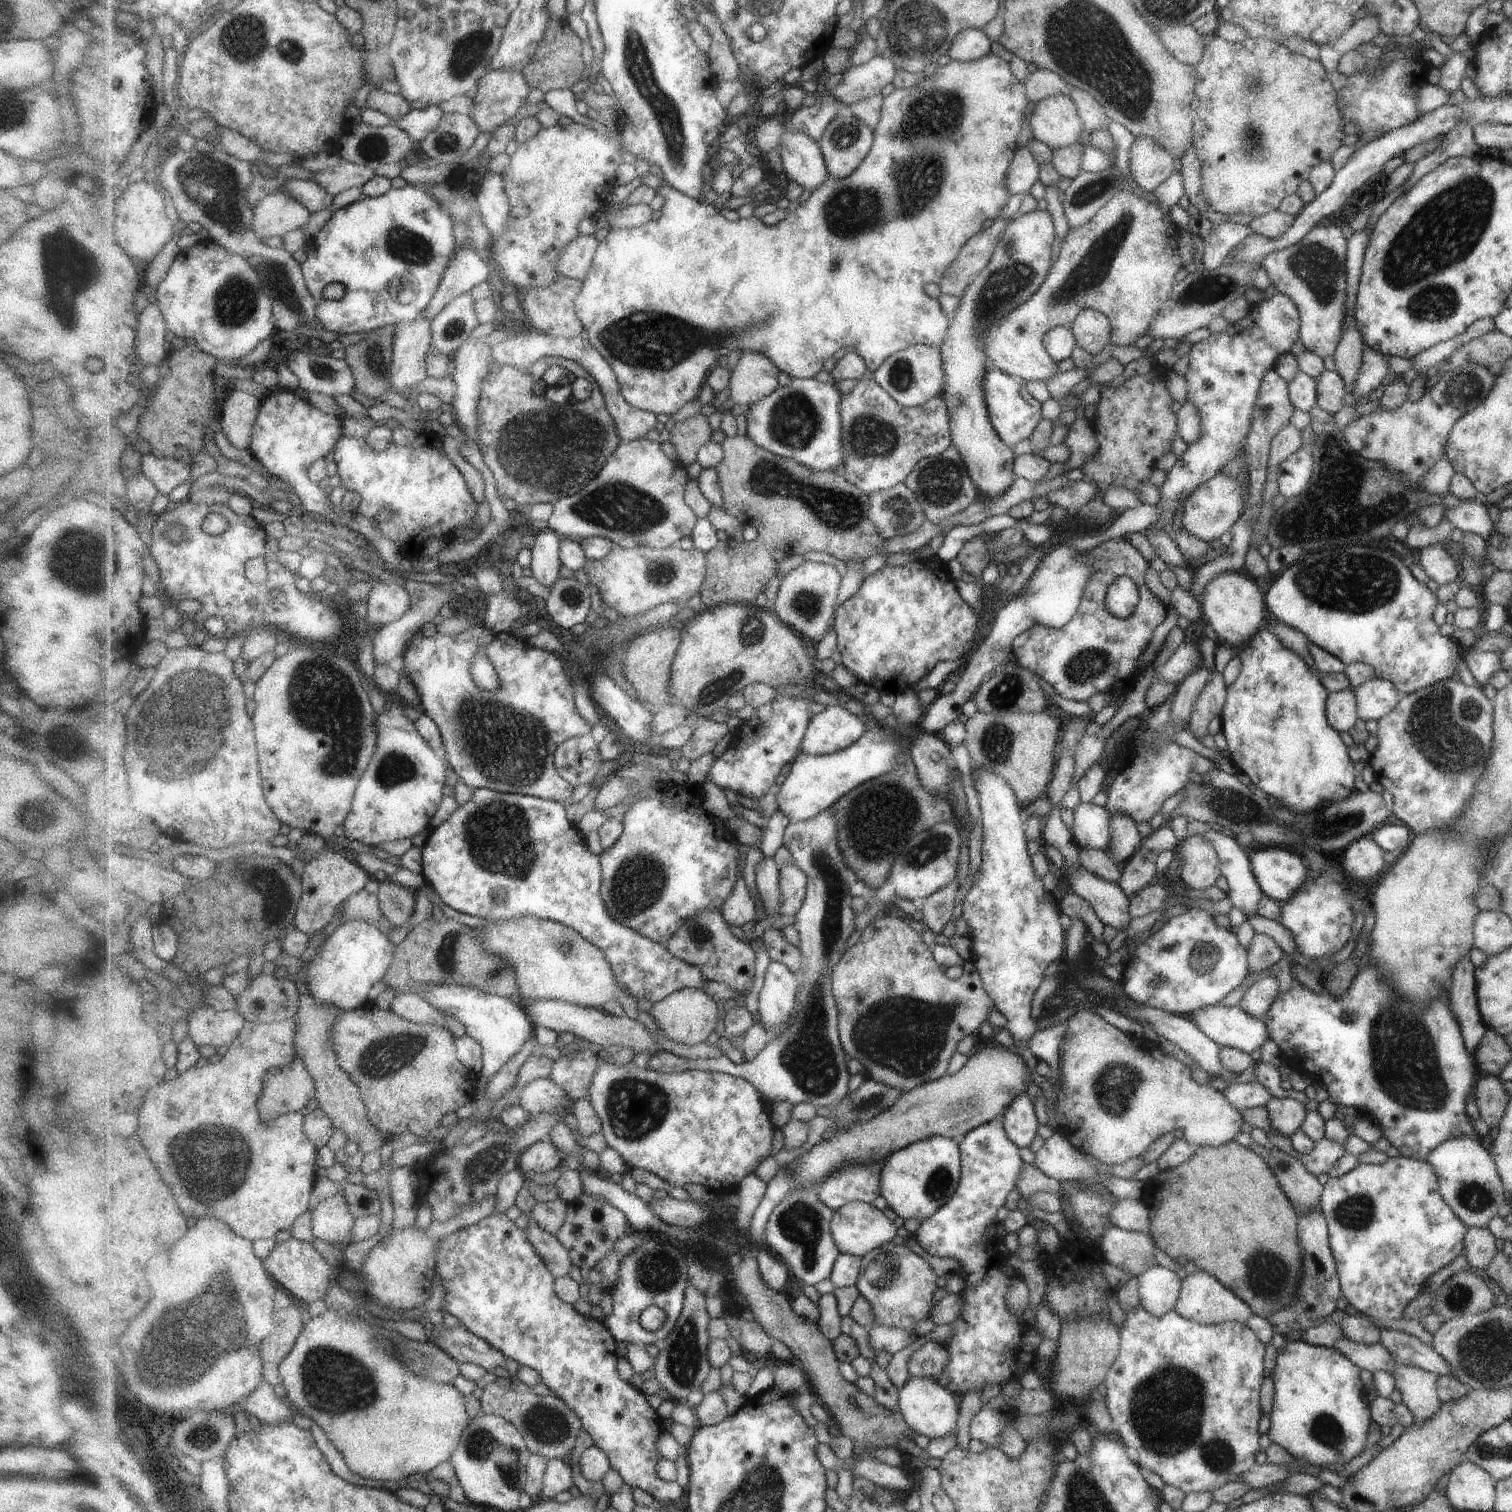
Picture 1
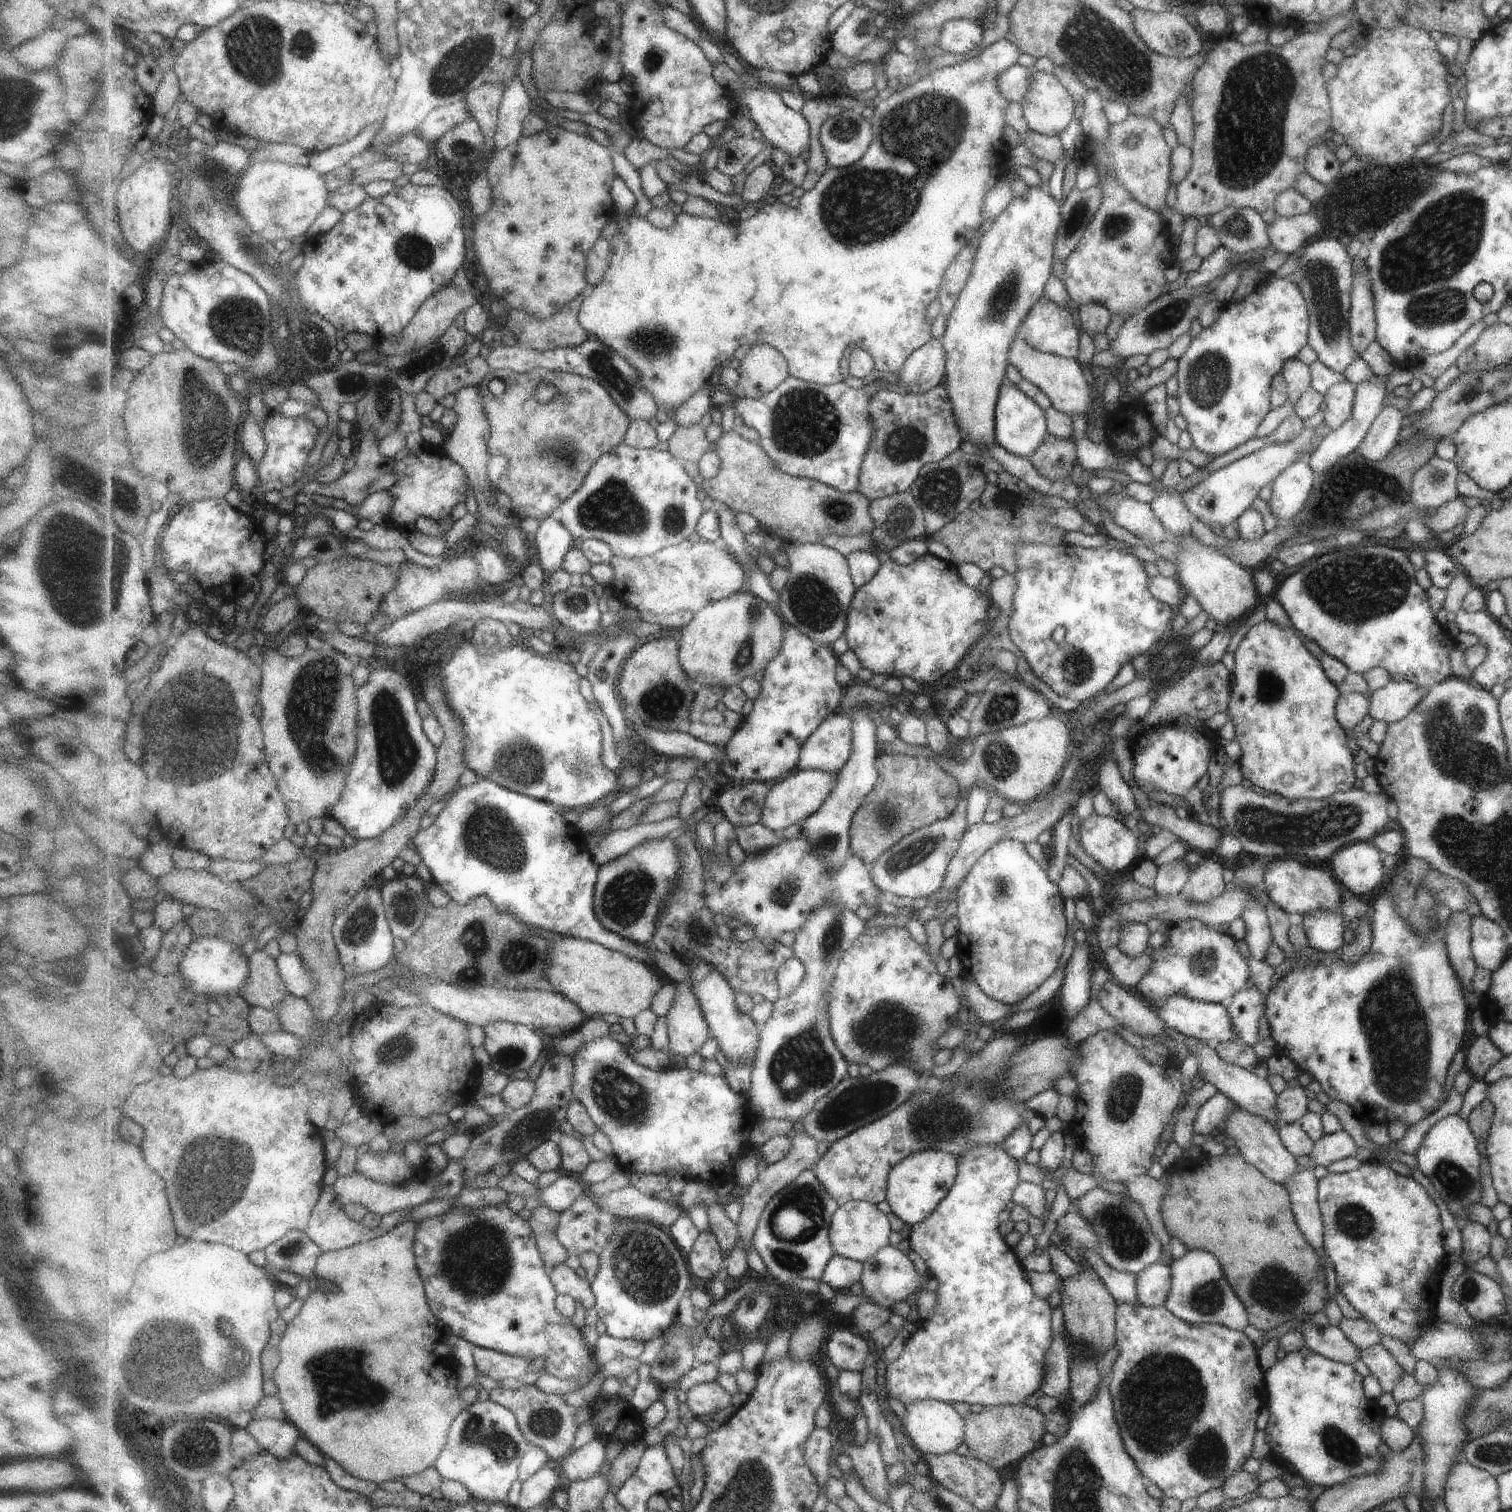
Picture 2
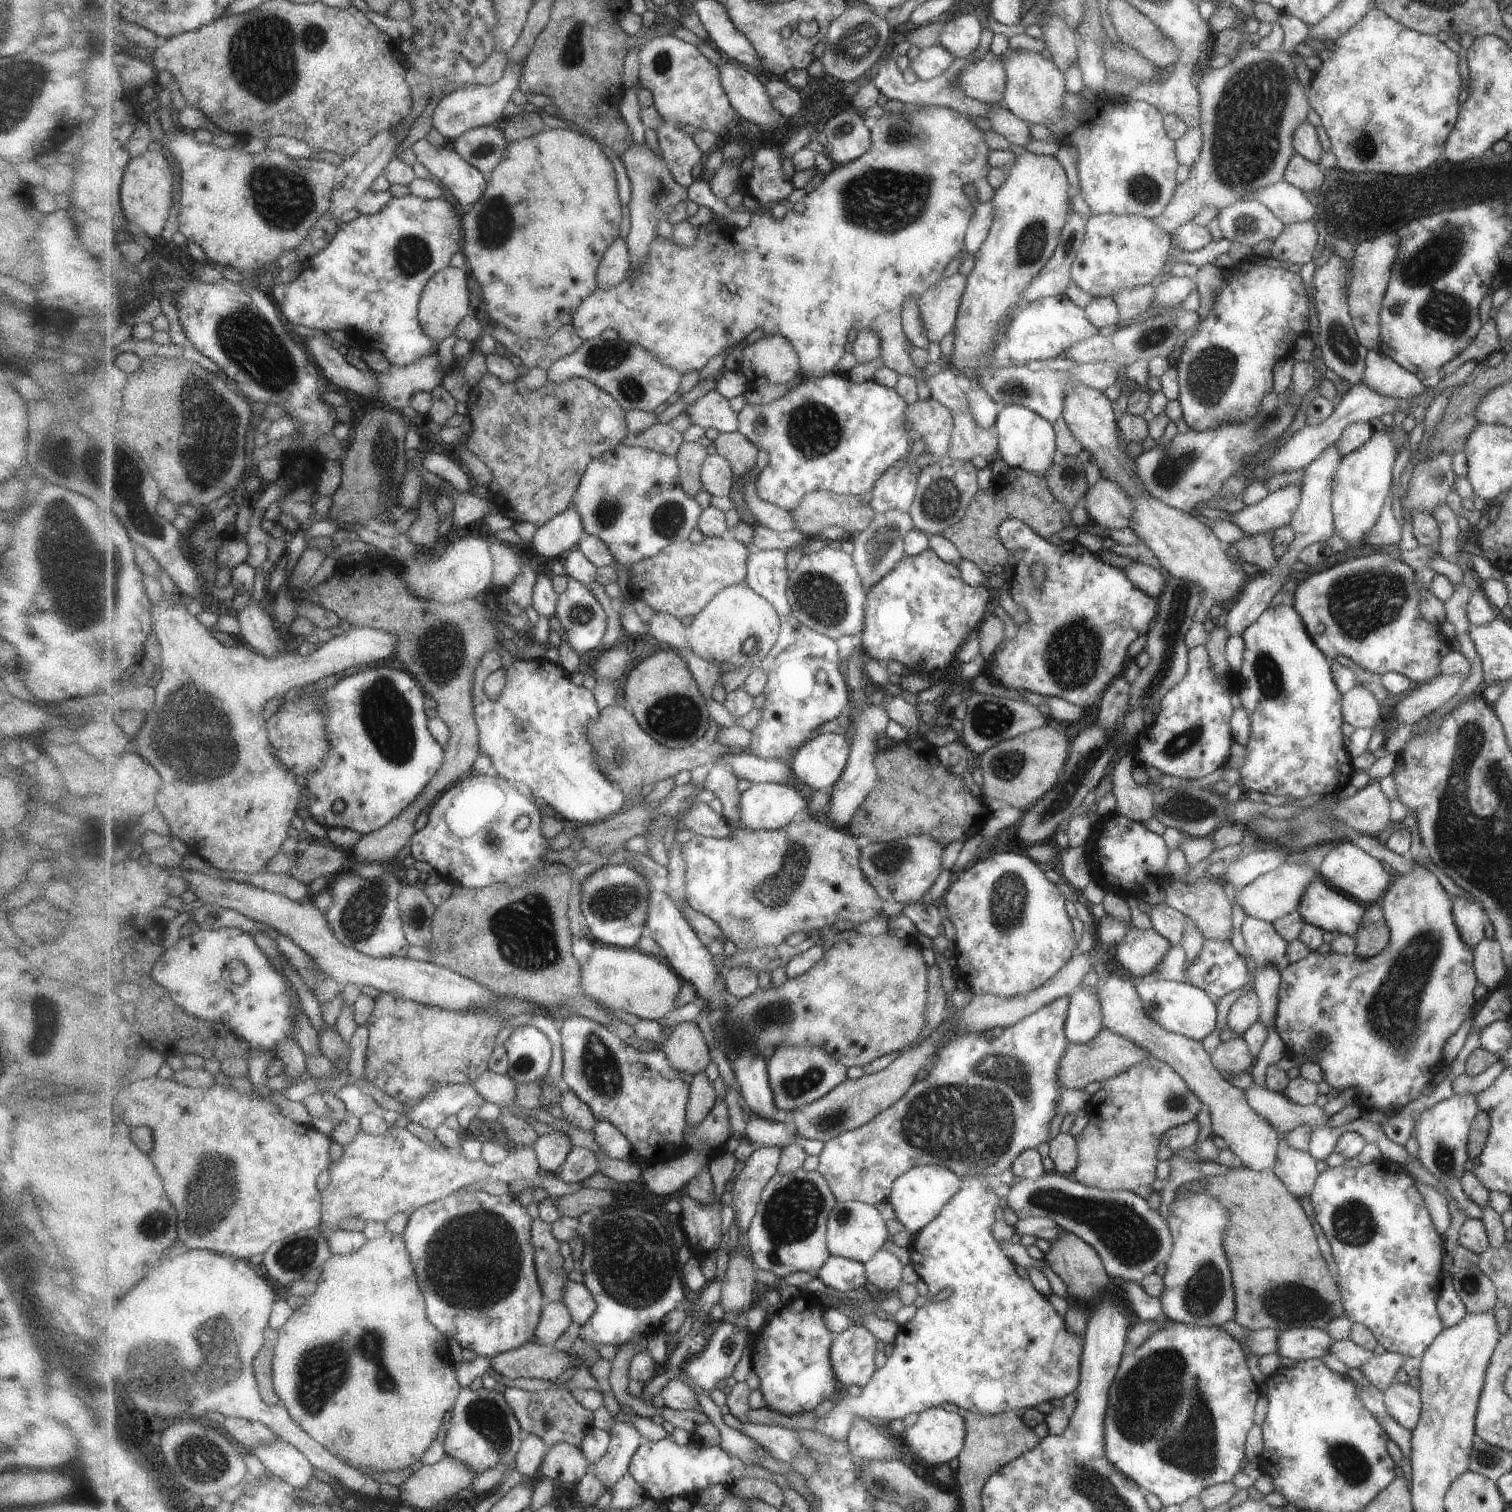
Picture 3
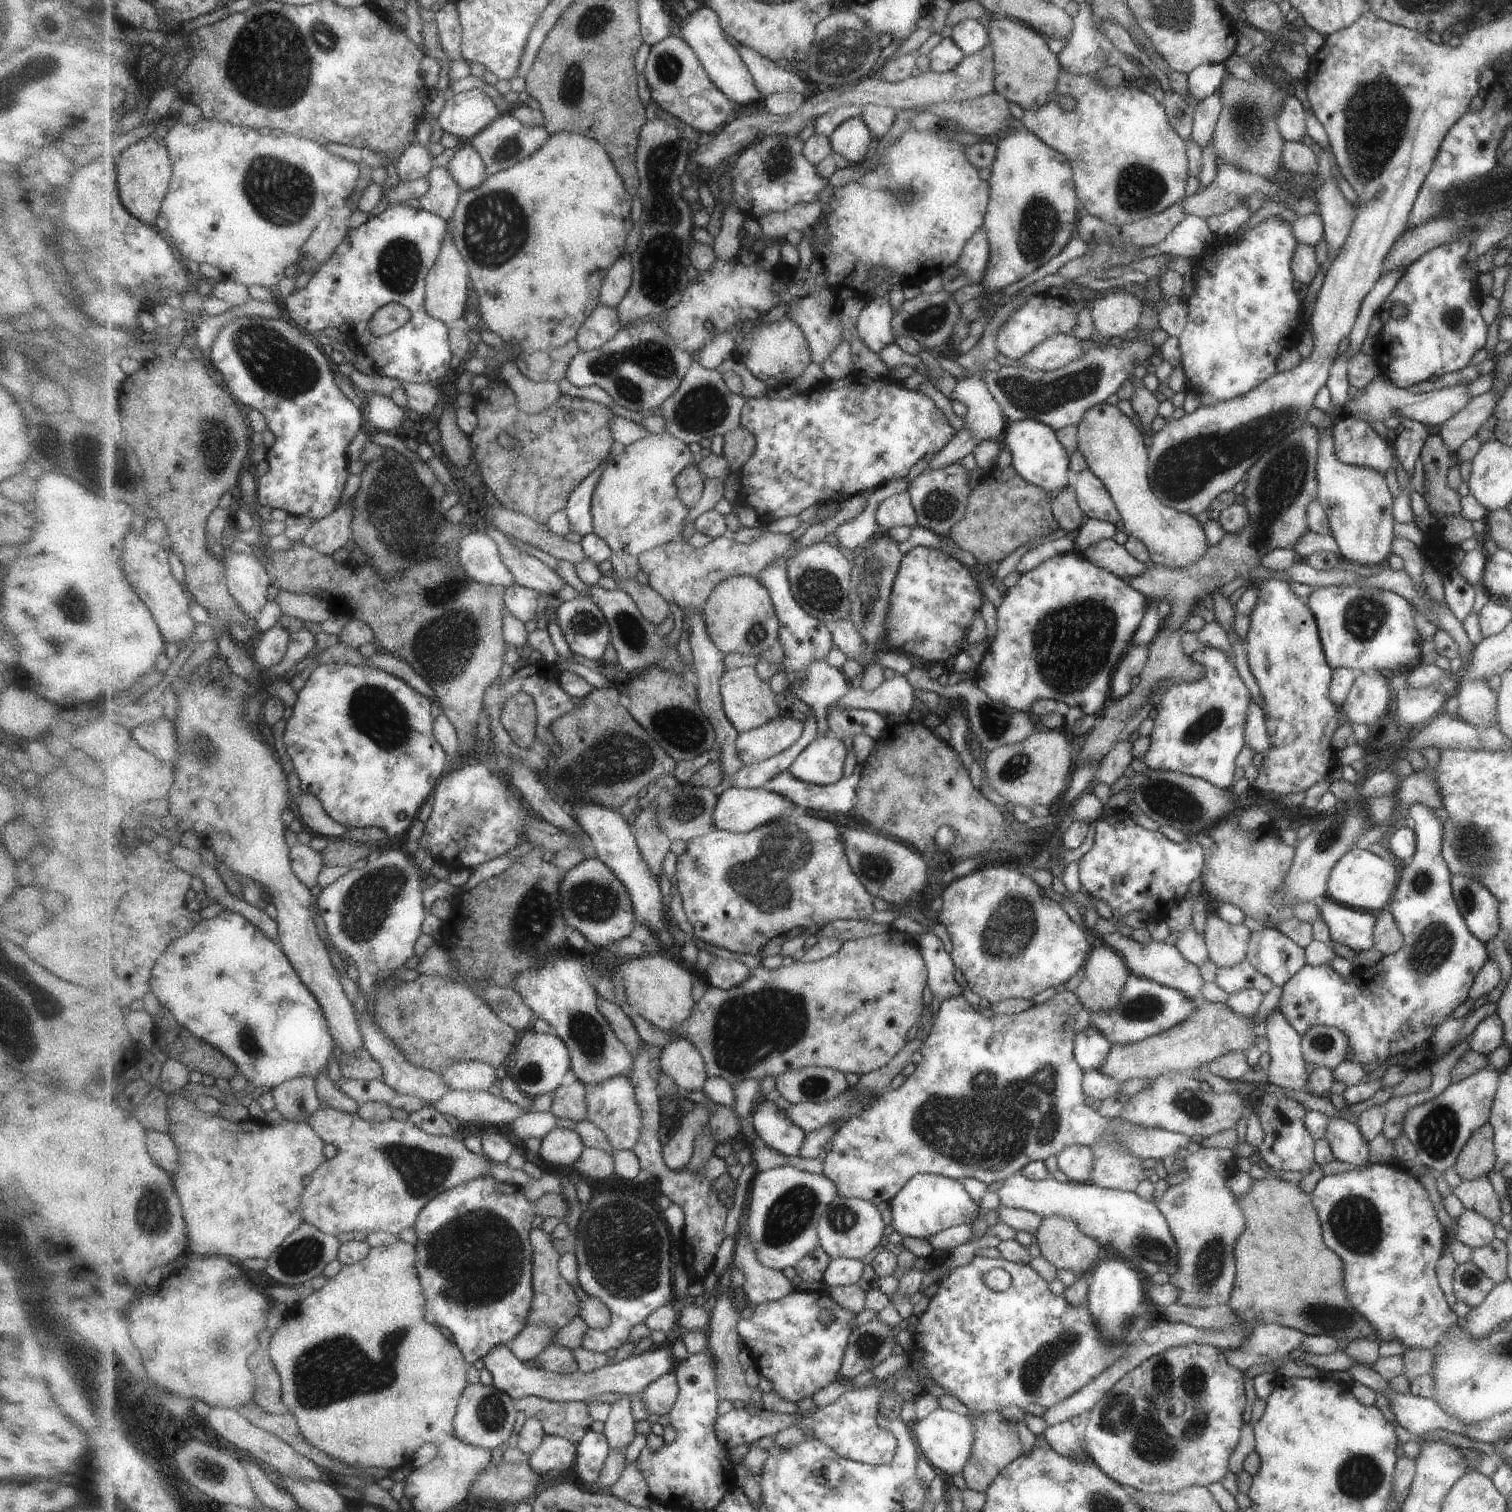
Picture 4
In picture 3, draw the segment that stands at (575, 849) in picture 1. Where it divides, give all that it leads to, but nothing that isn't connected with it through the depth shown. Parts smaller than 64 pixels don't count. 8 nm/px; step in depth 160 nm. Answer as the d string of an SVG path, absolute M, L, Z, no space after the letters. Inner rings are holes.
M472 773L443 792L432 805L428 824L413 836L411 856L431 865L445 881L466 888L484 888L495 882L507 884L509 888L523 886L527 880L532 882L537 878L539 868L549 866L543 856L549 852L551 840L547 840L541 832L544 812L539 807L532 794L505 778ZM524 815L530 819L530 824L525 830L517 830L515 822Z

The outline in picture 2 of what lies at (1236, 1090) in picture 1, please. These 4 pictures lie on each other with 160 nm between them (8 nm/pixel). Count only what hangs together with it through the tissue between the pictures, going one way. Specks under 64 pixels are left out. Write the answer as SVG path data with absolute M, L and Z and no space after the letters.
M1220 1092L1206 1098L1198 1108L1192 1124L1194 1138L1196 1140L1210 1138L1224 1118L1237 1108L1238 1106L1233 1101L1225 1098Z

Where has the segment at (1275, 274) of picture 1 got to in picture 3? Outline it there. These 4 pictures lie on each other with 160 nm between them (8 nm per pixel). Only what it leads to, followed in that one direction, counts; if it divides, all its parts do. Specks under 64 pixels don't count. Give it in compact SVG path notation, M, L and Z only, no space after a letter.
M1331 253L1329 258L1323 262L1323 266L1315 269L1313 278L1311 278L1311 286L1313 286L1313 310L1317 318L1315 344L1319 346L1321 356L1324 356L1325 367L1333 371L1349 386L1360 384L1368 351L1355 340L1356 335L1346 306L1345 270L1338 256Z

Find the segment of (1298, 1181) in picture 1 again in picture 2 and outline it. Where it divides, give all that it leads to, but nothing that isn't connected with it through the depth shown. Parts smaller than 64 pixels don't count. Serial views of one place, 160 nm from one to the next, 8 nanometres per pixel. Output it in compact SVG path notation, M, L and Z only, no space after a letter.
M1239 1108L1232 1110L1223 1122L1225 1122L1225 1130L1222 1134L1233 1138L1234 1146L1239 1149L1238 1154L1241 1158L1262 1172L1269 1180L1283 1185L1301 1167L1295 1161L1295 1157L1280 1143L1277 1126Z

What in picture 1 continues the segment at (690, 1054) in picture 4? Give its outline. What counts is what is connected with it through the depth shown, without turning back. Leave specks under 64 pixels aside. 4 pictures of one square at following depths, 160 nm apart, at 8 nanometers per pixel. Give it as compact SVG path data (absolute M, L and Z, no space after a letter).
M687 987L675 991L648 1010L657 1021L662 1034L676 1043L695 1046L704 1043L715 1031L719 1015L719 1004L703 989Z

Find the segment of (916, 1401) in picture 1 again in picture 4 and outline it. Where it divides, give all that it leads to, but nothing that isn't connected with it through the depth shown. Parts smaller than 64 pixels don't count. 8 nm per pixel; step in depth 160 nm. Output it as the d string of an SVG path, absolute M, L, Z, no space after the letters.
M935 1409L926 1419L912 1423L916 1443L921 1455L930 1465L943 1470L949 1476L959 1474L972 1455L976 1439L976 1426L968 1415L961 1415L947 1409Z

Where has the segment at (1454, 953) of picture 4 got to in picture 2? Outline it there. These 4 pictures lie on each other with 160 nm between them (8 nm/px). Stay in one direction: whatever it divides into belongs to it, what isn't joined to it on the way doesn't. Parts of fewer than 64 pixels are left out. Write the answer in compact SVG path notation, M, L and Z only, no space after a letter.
M1390 895L1379 896L1375 902L1370 904L1370 908L1372 939L1368 952L1352 965L1345 964L1341 959L1335 959L1334 962L1328 963L1317 963L1315 960L1313 963L1306 962L1302 967L1291 968L1278 979L1275 986L1265 997L1264 1016L1268 1022L1269 1036L1274 1040L1275 1053L1292 1060L1299 1072L1309 1073L1312 1080L1319 1083L1320 1090L1330 1100L1341 1100L1341 1102L1350 1106L1356 1119L1363 1124L1383 1123L1386 1125L1395 1119L1401 1119L1409 1127L1419 1122L1421 1118L1435 1112L1444 1103L1446 1098L1443 1095L1445 1072L1453 1055L1461 1049L1469 1008L1467 1008L1467 1002L1464 1000L1464 990L1447 960L1442 932L1438 933L1434 927L1425 935L1415 933L1396 913L1396 906Z

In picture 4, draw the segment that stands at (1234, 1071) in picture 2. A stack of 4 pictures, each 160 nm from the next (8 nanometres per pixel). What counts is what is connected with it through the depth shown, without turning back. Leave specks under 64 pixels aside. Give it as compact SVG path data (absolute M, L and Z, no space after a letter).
M1329 1117L1323 1138L1329 1143L1334 1160L1354 1167L1367 1164L1368 1143L1355 1123L1341 1117Z

